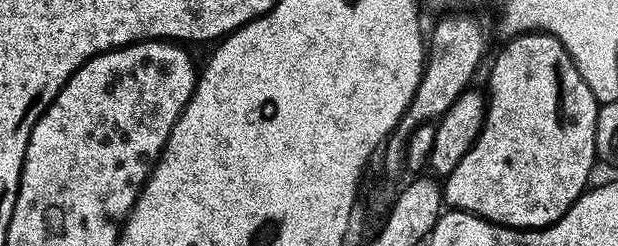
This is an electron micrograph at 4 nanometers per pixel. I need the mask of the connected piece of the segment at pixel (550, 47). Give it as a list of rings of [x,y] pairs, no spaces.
[[[529,32],[526,36],[512,37],[508,43],[509,45],[498,54],[497,61],[493,64],[493,73],[489,76],[485,129],[481,131],[477,143],[463,158],[463,162],[459,162],[456,170],[444,181],[443,191],[446,205],[450,209],[459,212],[470,212],[476,216],[482,216],[484,220],[490,220],[492,224],[500,224],[507,228],[540,230],[550,228],[552,224],[557,224],[562,220],[590,187],[589,179],[593,176],[593,167],[598,167],[599,164],[597,158],[597,114],[599,105],[595,94],[589,89],[587,82],[583,82],[571,54],[563,46],[563,42],[559,42],[559,38],[543,32]]]

